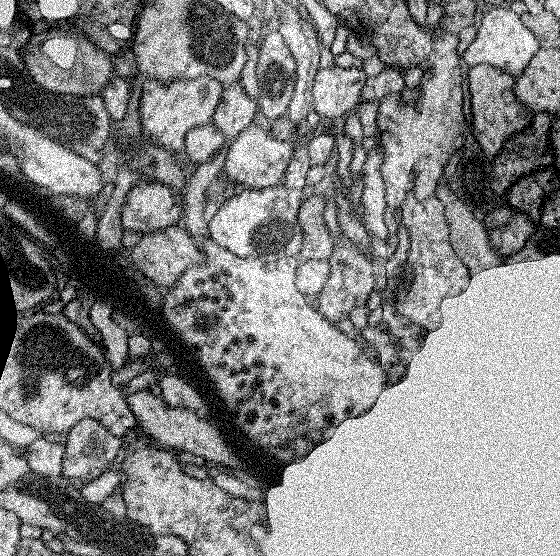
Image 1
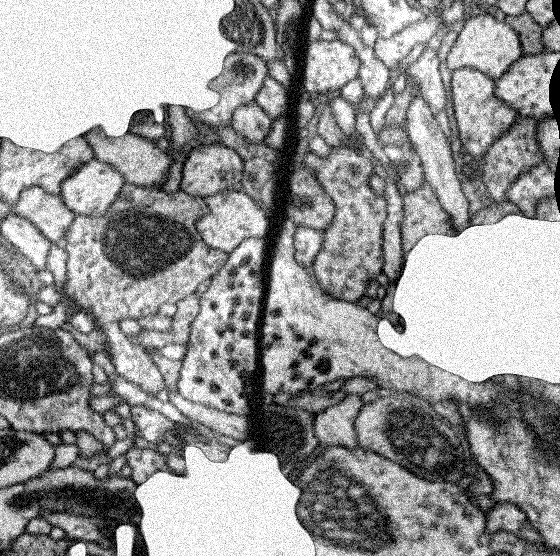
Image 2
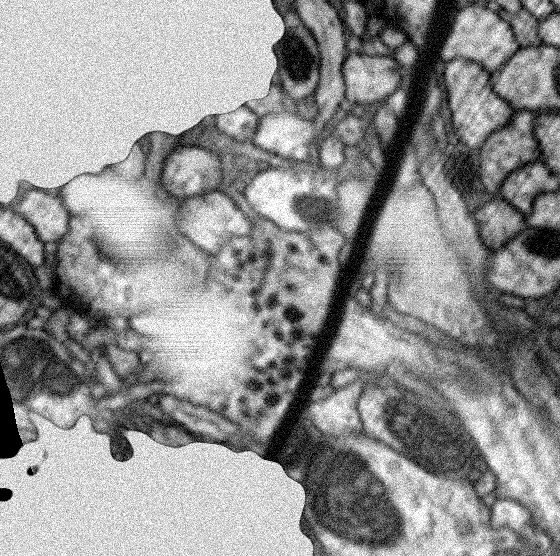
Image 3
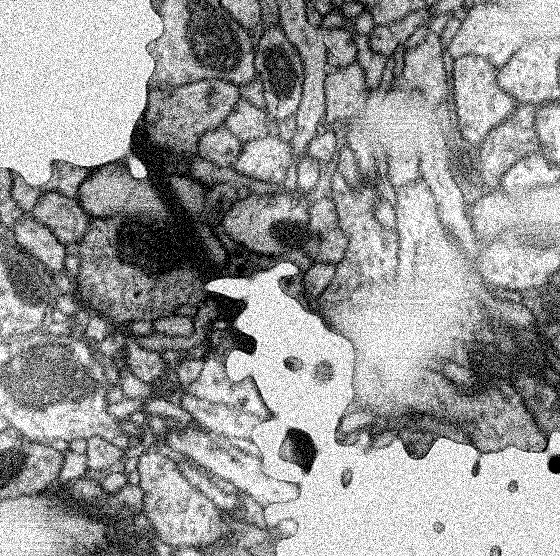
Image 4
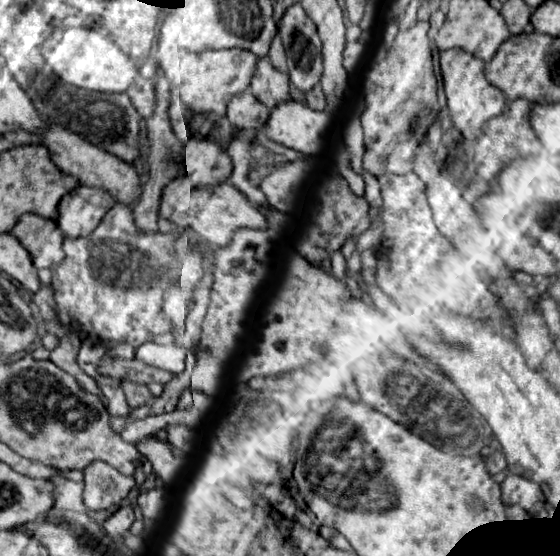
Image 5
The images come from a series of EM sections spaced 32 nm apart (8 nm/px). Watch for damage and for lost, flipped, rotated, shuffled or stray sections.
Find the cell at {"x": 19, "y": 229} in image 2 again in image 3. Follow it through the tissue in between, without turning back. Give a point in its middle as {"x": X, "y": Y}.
{"x": 8, "y": 225}

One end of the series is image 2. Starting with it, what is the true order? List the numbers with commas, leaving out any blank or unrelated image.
2, 4, 3, 5, 1

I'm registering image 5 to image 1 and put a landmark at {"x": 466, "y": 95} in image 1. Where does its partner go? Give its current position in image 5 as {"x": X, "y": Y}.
{"x": 440, "y": 78}

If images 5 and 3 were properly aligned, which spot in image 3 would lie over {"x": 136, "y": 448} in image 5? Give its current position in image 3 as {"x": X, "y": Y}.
{"x": 121, "y": 414}

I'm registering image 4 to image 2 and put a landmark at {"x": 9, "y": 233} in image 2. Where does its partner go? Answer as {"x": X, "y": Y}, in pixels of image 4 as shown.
{"x": 24, "y": 240}

